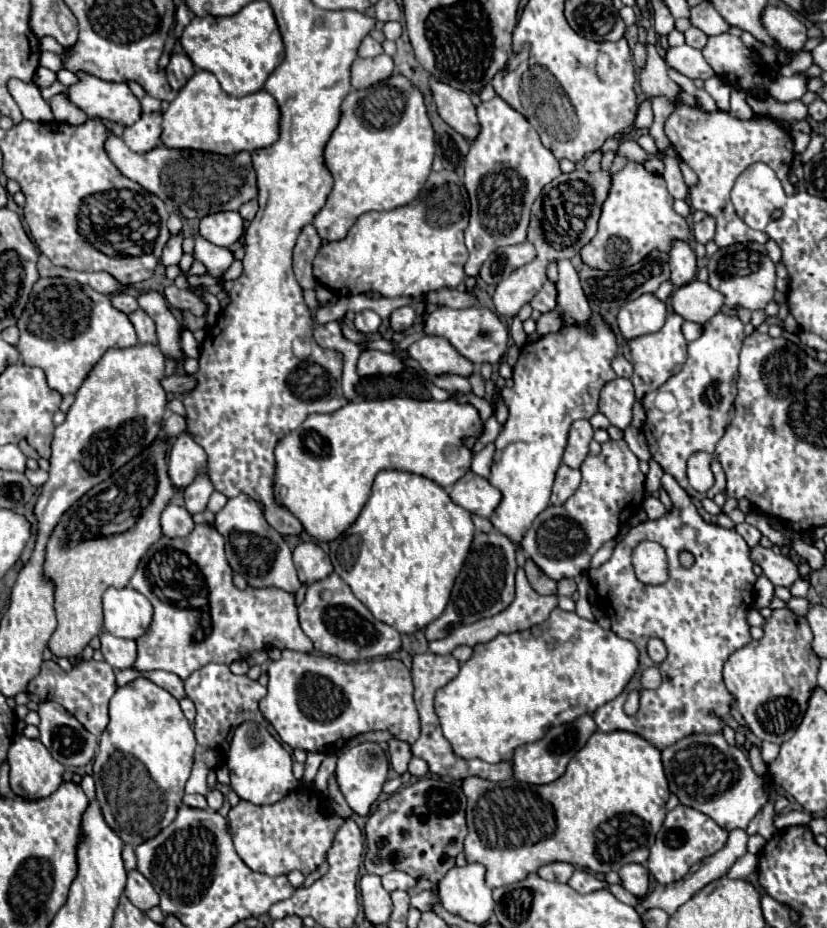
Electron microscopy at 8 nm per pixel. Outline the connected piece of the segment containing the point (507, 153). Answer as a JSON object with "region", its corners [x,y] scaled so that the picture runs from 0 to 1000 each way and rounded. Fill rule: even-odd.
{"region":[[[599,103],[591,110],[582,110],[577,127],[579,144],[570,151],[562,170],[562,203],[570,218],[570,239],[562,248],[562,265],[567,269],[565,297],[577,297],[582,284],[603,265],[630,263],[637,256],[644,218],[657,200],[678,188],[676,172],[654,155],[647,138],[608,106]]]}

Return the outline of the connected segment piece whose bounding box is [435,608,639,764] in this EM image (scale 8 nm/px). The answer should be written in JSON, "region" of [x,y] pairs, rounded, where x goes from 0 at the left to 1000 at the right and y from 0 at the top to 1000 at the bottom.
{"region":[[[671,655],[666,659],[666,664],[652,672],[652,675],[644,675],[640,679],[632,679],[632,681],[620,681],[620,683],[603,683],[601,688],[596,688],[594,692],[586,692],[586,694],[577,694],[572,698],[572,709],[560,713],[557,716],[557,724],[553,726],[553,731],[548,731],[545,735],[541,735],[536,741],[528,744],[526,748],[526,767],[531,772],[531,778],[533,778],[533,787],[536,787],[536,793],[541,795],[541,800],[545,802],[548,810],[555,815],[555,817],[562,817],[562,819],[570,819],[570,817],[579,817],[584,821],[608,821],[608,819],[618,819],[620,817],[620,808],[630,802],[640,802],[640,800],[649,800],[652,797],[652,789],[661,789],[664,784],[669,782],[676,782],[676,780],[686,780],[686,778],[693,778],[698,774],[703,774],[705,769],[717,769],[724,761],[739,756],[741,752],[746,752],[753,741],[758,739],[758,735],[765,731],[768,722],[773,718],[773,700],[765,692],[756,690],[756,688],[748,688],[741,679],[729,679],[722,670],[715,670],[715,668],[707,668],[707,666],[700,666],[695,659],[683,659],[678,655]]]}

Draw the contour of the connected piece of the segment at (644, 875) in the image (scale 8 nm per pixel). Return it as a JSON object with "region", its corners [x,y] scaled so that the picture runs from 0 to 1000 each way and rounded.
{"region":[[[763,929],[753,933],[748,938],[748,946],[751,946],[751,955],[768,966],[780,966],[785,959],[785,940],[778,931]]]}

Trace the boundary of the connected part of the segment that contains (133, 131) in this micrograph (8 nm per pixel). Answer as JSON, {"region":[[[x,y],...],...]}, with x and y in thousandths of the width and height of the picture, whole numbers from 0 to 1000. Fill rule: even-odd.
{"region":[[[173,123],[161,136],[154,136],[149,142],[149,153],[156,162],[175,166],[192,157],[195,147],[195,123]]]}

